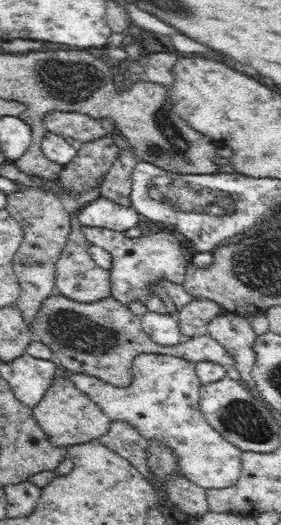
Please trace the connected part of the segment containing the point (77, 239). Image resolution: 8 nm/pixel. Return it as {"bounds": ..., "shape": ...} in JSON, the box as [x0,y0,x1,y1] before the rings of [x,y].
{"bounds":[54,187,111,303],"shape":[[[97,187],[97,189],[89,191],[89,193],[75,196],[72,203],[69,204],[72,207],[69,214],[71,216],[71,233],[68,234],[67,242],[64,243],[59,258],[55,262],[54,279],[58,295],[69,297],[73,301],[82,303],[92,303],[111,296],[110,273],[97,266],[91,259],[90,254],[87,253],[85,247],[87,240],[83,233],[83,225],[79,219],[80,213],[90,203],[98,200],[100,195],[100,188]]]}

